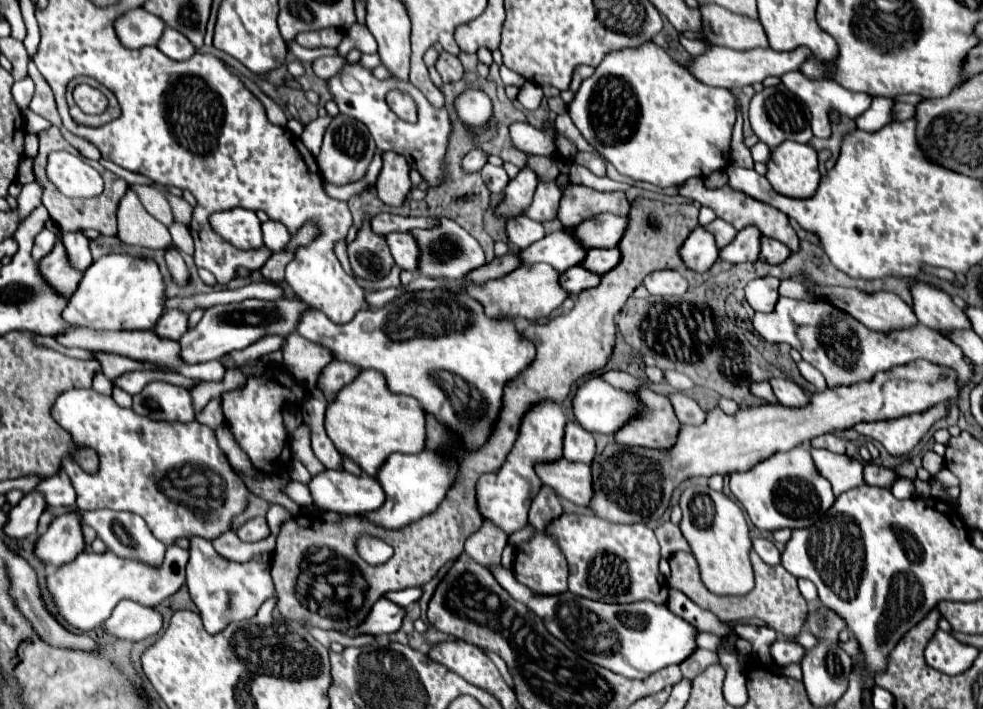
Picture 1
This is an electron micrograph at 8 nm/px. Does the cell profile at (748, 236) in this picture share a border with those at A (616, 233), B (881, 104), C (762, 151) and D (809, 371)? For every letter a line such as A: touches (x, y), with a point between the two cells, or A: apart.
A: apart
B: apart
C: apart
D: apart

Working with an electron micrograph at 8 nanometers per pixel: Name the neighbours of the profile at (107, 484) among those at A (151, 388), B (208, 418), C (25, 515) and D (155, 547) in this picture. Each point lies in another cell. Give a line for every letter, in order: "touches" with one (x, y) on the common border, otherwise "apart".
A: touches (159, 420)
B: touches (205, 425)
C: apart
D: touches (130, 512)

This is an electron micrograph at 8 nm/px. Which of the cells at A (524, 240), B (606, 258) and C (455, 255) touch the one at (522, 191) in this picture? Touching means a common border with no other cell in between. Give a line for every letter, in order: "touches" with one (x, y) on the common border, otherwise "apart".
A: touches (514, 216)
B: apart
C: apart

